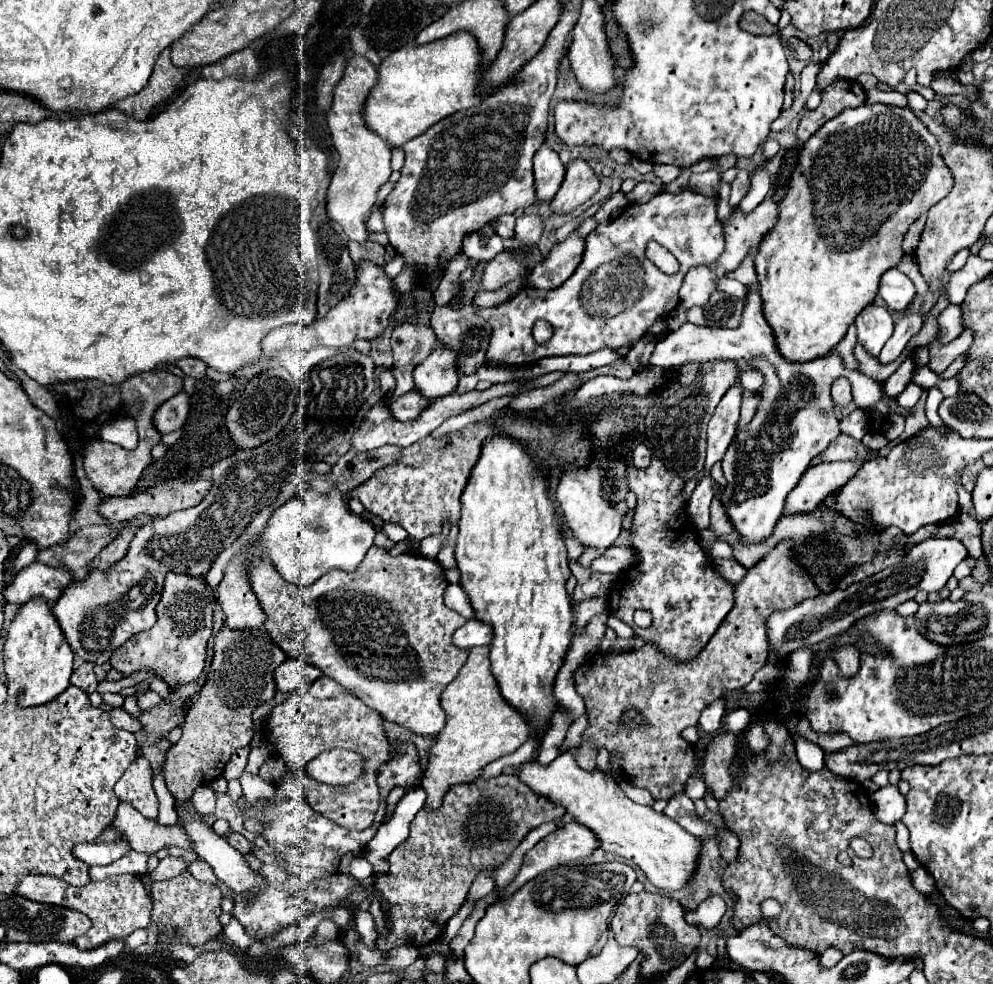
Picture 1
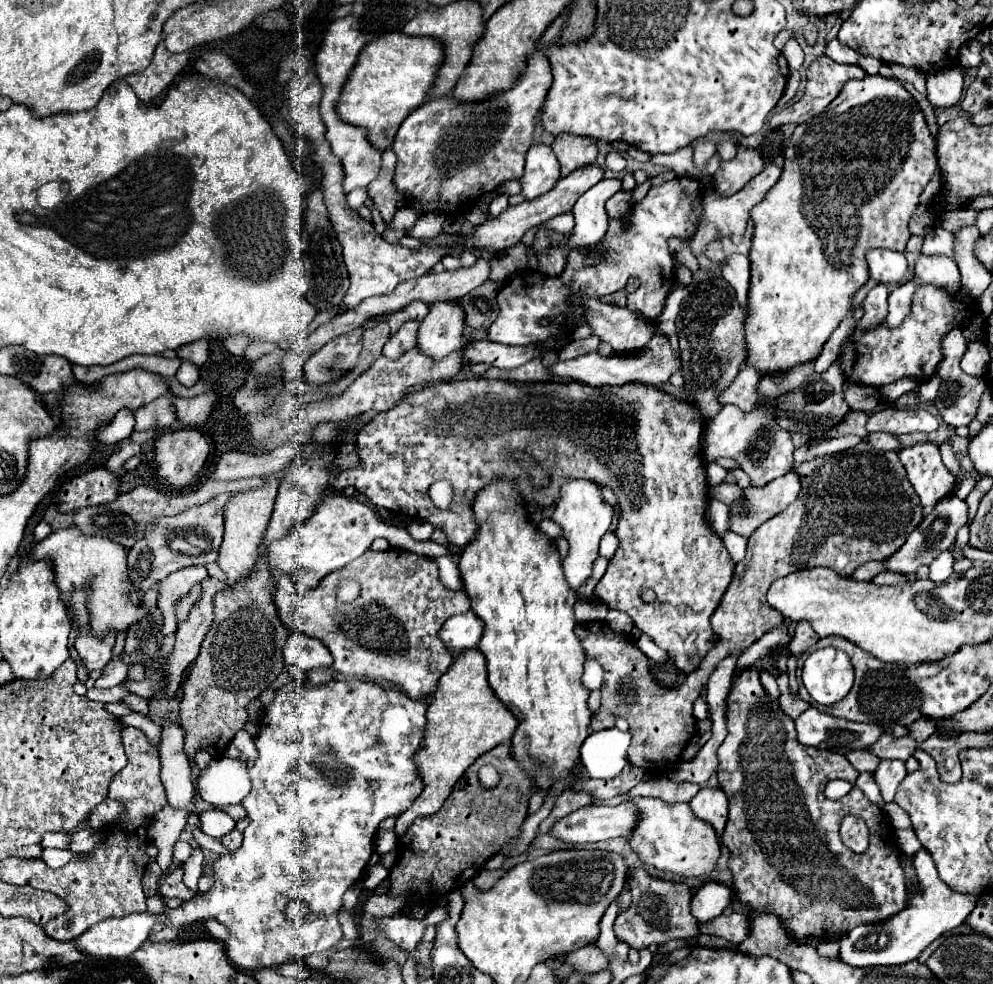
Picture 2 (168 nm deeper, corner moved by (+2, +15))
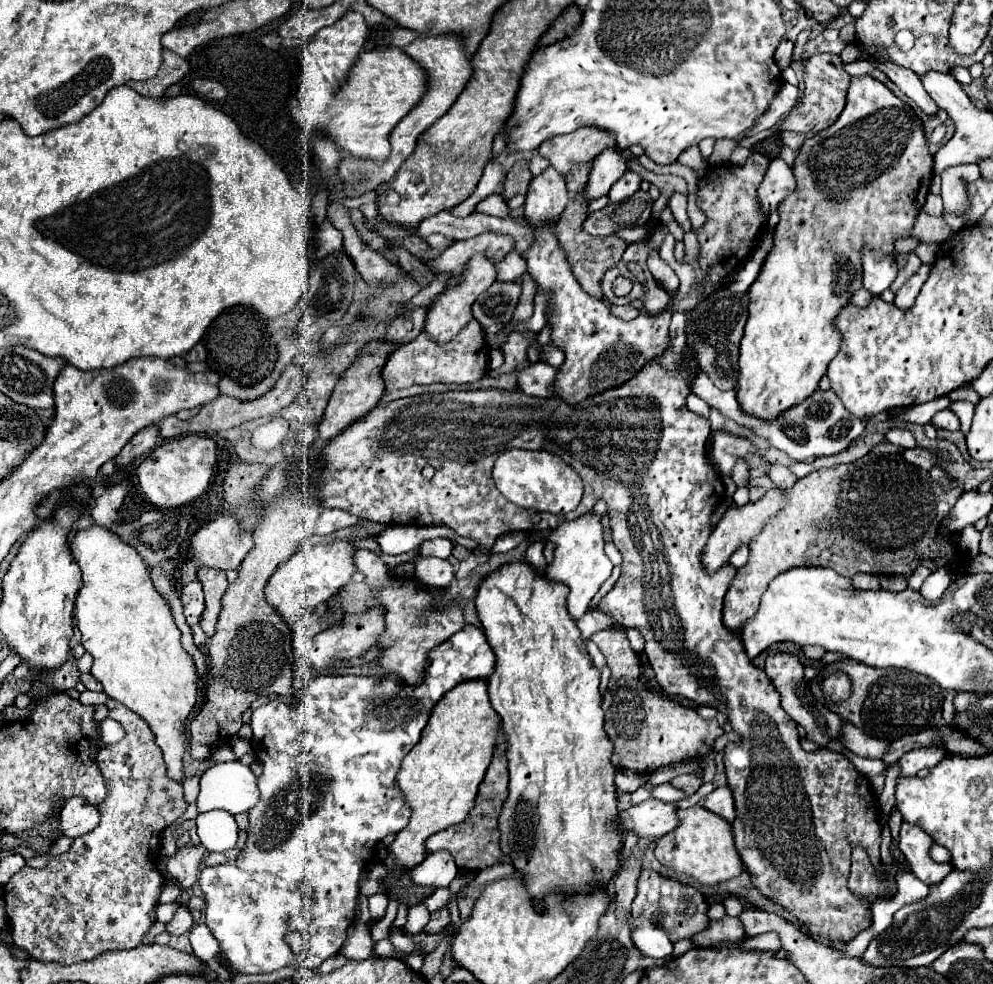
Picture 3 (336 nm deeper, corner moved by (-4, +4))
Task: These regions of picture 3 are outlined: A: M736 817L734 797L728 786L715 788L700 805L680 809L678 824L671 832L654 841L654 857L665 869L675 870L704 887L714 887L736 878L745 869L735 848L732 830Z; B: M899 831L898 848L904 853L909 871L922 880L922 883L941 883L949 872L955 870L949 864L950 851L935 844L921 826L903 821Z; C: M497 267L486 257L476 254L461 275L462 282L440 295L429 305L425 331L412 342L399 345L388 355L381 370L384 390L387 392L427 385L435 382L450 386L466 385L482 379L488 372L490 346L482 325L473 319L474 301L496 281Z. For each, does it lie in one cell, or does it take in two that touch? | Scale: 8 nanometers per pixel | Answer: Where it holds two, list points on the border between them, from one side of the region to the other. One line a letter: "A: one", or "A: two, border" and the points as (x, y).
A: two, border (698, 805), (721, 816), (730, 825)
B: two, border (934, 844), (929, 848), (929, 857), (936, 862), (948, 863)
C: two, border (472, 318), (451, 340), (445, 343), (434, 342), (426, 334), (425, 330)

